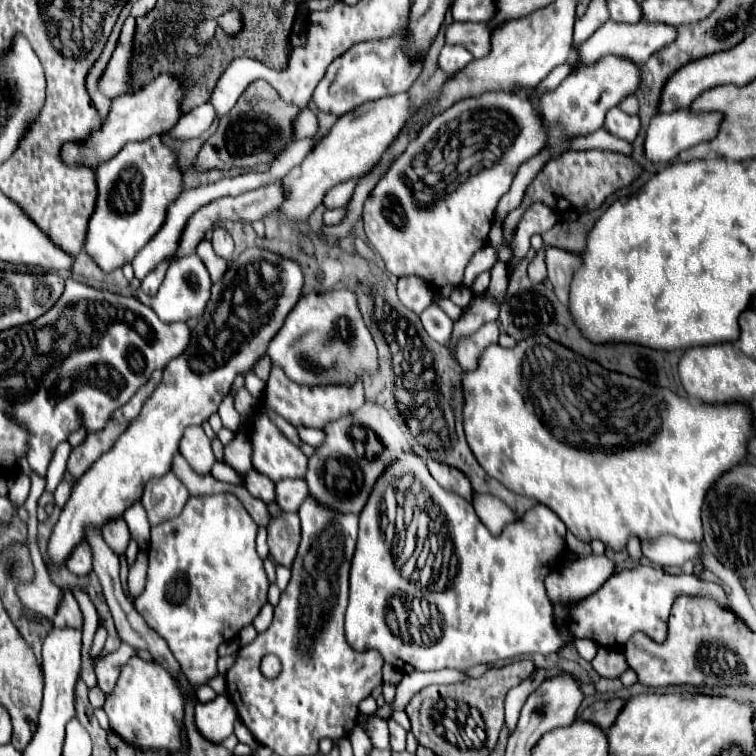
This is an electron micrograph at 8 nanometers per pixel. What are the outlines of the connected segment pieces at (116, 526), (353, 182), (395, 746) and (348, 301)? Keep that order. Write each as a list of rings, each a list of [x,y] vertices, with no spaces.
[[[113,519],[109,521],[105,527],[103,527],[103,539],[105,543],[121,557],[131,541],[131,535],[129,535],[129,529],[127,529],[127,523],[123,519]]]
[[[355,177],[355,179],[349,179],[349,181],[343,181],[343,183],[337,183],[335,187],[331,187],[331,191],[327,191],[327,195],[323,197],[323,205],[327,209],[337,209],[337,207],[345,207],[357,187],[357,183],[361,181],[363,177]]]
[[[389,719],[389,733],[391,733],[391,751],[405,751],[405,729]]]
[[[347,289],[303,295],[269,343],[267,355],[273,365],[283,367],[289,379],[309,387],[351,385],[365,375],[375,375],[379,371],[375,341],[363,323],[355,291]]]

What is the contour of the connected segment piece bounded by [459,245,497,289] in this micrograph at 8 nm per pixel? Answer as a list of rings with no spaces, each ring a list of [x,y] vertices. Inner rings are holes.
[[[487,245],[487,247],[483,247],[481,251],[477,251],[475,255],[473,255],[473,259],[469,261],[469,265],[467,265],[467,269],[465,269],[465,277],[463,277],[463,281],[461,281],[461,285],[459,285],[459,289],[471,289],[471,285],[475,283],[475,279],[483,273],[483,271],[487,271],[487,269],[491,269],[493,265],[495,265],[495,249],[491,247],[491,245]]]

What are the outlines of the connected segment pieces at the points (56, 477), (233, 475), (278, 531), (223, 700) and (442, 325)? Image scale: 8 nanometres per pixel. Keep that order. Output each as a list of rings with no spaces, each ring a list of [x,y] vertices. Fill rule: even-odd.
[[[59,443],[59,447],[55,449],[55,455],[53,455],[53,459],[49,463],[49,469],[47,469],[47,491],[51,491],[51,493],[55,491],[55,487],[63,479],[69,451],[71,451],[71,445],[69,443]]]
[[[215,463],[211,473],[213,473],[213,477],[219,479],[219,481],[227,481],[227,483],[235,483],[235,485],[243,483],[243,475],[237,473],[233,467],[229,467],[229,465],[225,465],[225,463]]]
[[[281,513],[267,525],[267,543],[275,563],[291,567],[301,539],[301,521],[297,513]]]
[[[223,693],[209,703],[195,705],[195,727],[211,743],[221,743],[233,733],[233,723],[237,719],[237,707]]]
[[[429,305],[423,313],[421,313],[421,323],[425,327],[425,331],[437,341],[447,345],[449,337],[451,337],[451,329],[453,329],[453,321],[443,313],[443,309],[439,309],[437,305]]]

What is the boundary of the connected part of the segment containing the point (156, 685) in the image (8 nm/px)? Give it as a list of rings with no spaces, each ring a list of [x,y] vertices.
[[[133,655],[121,669],[115,683],[115,691],[107,695],[103,705],[109,725],[119,737],[139,749],[169,749],[171,753],[181,747],[181,725],[183,725],[183,695],[175,687],[175,679],[163,671],[155,661],[143,661]]]

